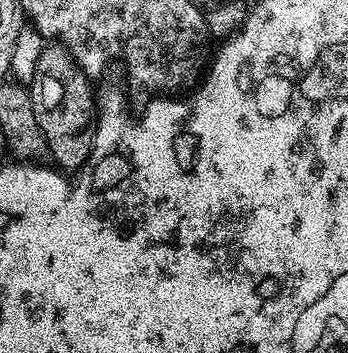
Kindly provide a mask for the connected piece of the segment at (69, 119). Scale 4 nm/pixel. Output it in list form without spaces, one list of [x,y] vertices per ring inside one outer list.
[[[57,42],[45,45],[39,54],[34,80],[29,83],[31,104],[38,128],[46,138],[49,157],[63,171],[77,171],[85,165],[93,147],[95,134],[96,96],[93,83],[64,46]]]

